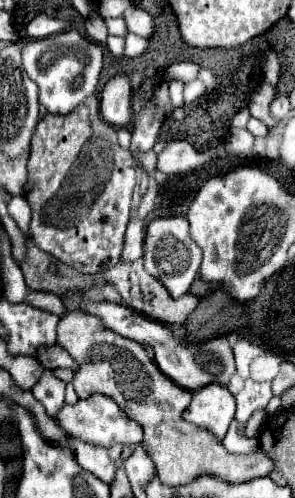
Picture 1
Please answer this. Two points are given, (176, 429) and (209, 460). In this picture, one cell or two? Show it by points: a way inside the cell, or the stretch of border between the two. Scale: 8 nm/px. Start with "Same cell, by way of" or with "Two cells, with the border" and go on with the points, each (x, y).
Same cell, by way of (188, 448)

